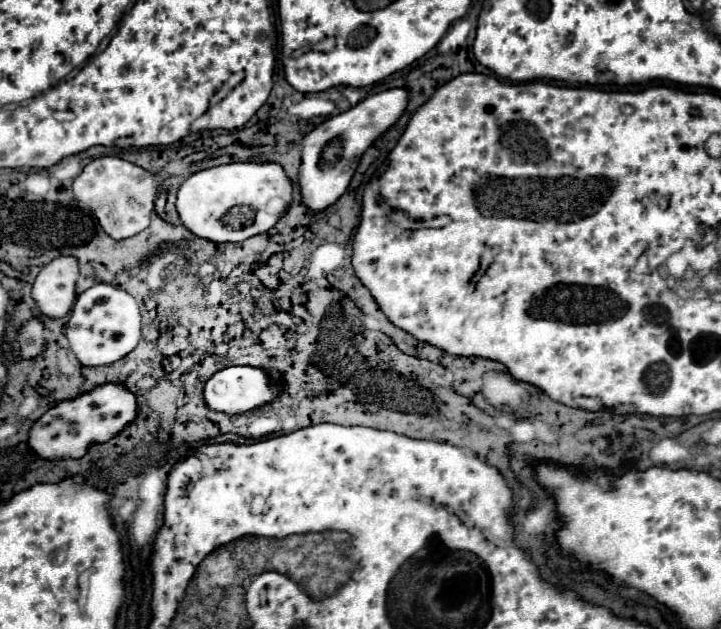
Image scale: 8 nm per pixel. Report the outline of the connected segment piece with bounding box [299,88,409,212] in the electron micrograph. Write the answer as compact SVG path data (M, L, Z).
M391 88L377 92L357 106L341 112L325 122L321 122L313 132L303 138L303 162L299 168L299 182L301 182L301 196L303 202L313 210L321 212L347 190L351 176L363 156L363 152L379 138L387 128L391 128L399 116L405 112L409 102L407 88Z

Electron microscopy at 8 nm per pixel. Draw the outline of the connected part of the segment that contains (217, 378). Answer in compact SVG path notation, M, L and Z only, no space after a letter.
M231 366L221 372L215 372L207 380L205 390L203 390L203 398L211 410L239 414L239 412L247 412L247 410L253 410L257 406L271 402L277 396L277 392L279 392L279 384L275 380L271 380L269 374L265 374L265 370L251 368L251 366Z

